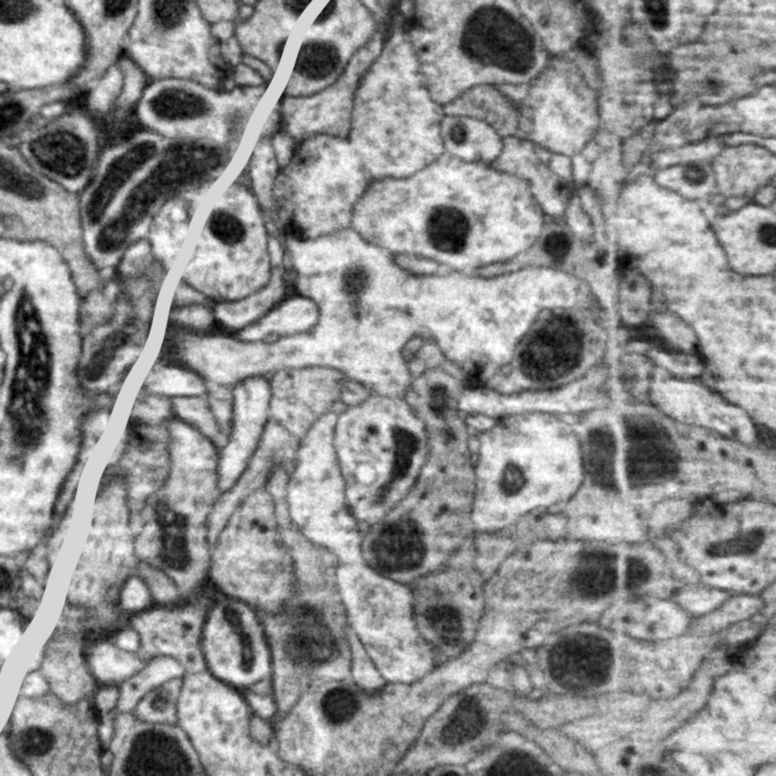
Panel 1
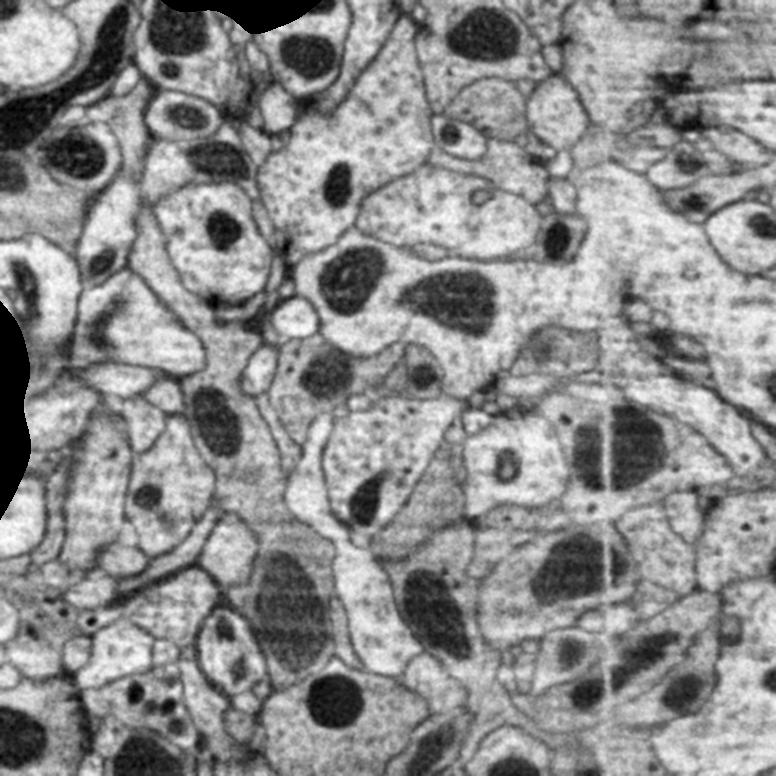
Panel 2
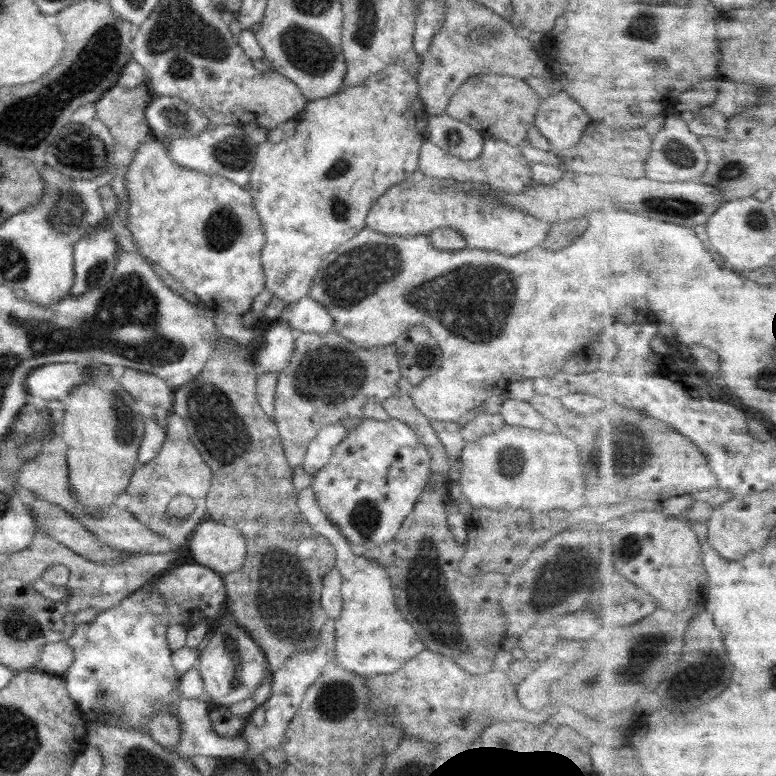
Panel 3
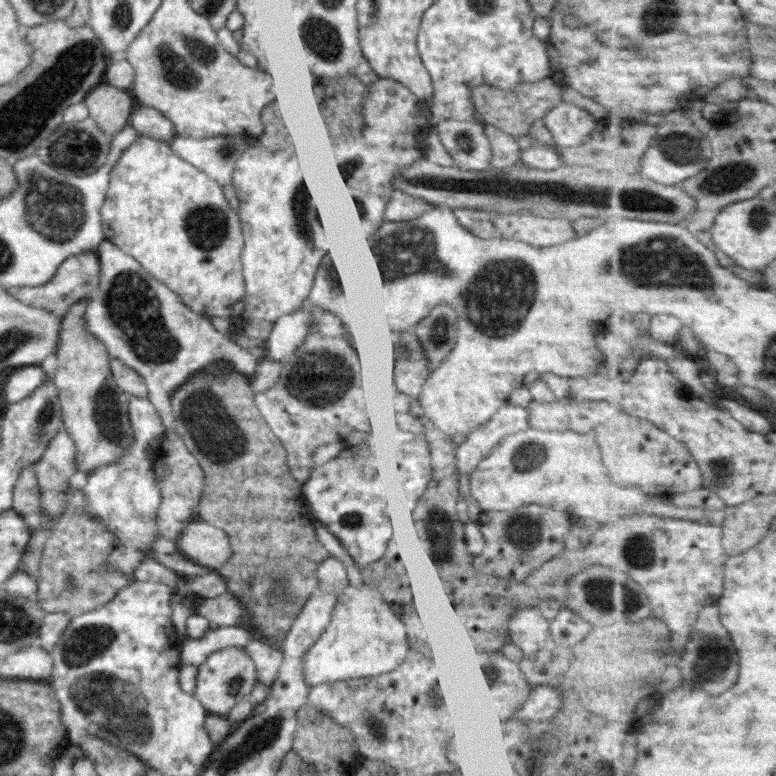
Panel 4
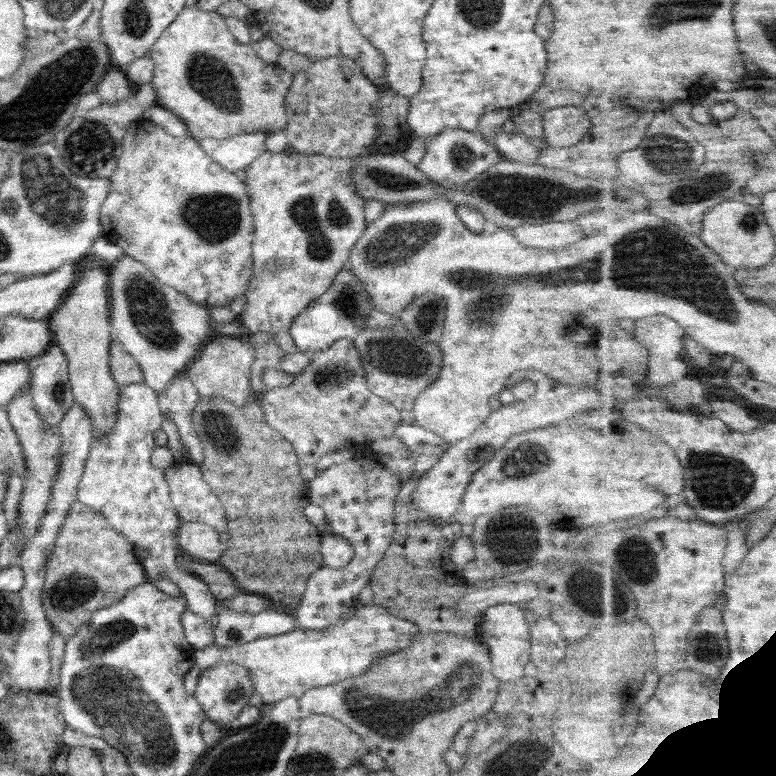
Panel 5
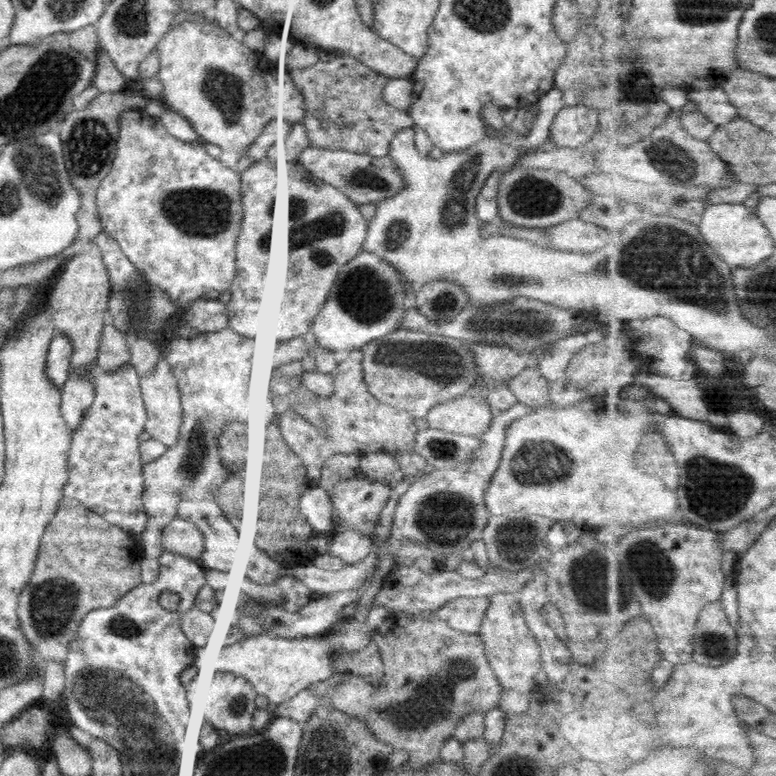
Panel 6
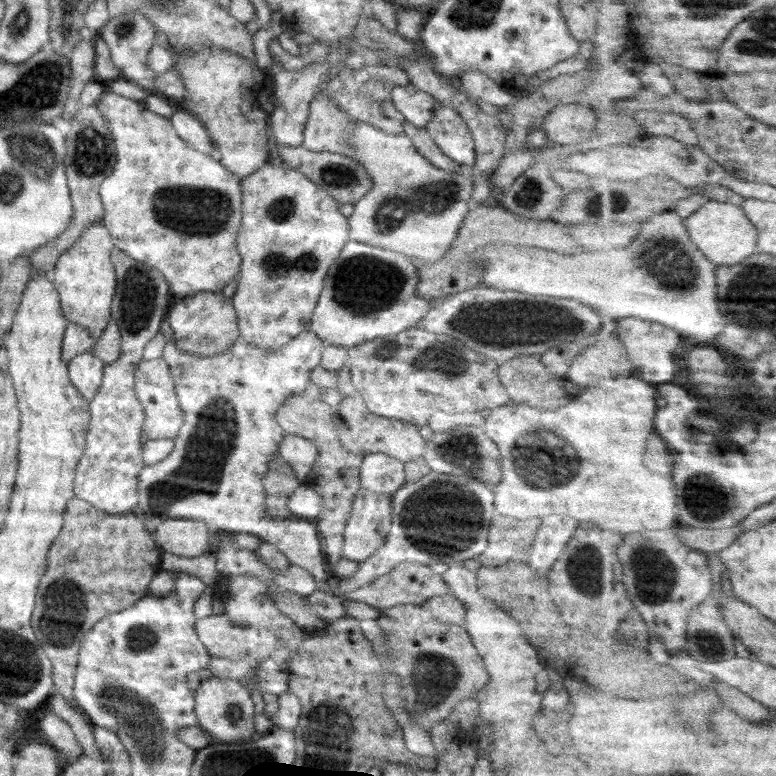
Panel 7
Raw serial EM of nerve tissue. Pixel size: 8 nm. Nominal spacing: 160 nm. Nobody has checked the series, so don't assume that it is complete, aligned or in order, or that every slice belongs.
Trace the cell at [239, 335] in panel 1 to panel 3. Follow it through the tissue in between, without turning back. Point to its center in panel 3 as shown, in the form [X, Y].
[307, 316]

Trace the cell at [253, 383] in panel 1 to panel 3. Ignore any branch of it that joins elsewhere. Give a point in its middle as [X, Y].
[278, 344]

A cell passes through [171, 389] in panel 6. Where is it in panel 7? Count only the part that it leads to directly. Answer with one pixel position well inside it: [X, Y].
[155, 390]

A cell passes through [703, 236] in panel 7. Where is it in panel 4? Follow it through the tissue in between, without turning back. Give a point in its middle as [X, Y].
[751, 233]

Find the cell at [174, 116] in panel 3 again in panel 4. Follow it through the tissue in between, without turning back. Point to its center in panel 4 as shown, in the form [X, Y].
[149, 123]

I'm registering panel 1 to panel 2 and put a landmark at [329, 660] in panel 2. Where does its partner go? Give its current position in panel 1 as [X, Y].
[335, 663]

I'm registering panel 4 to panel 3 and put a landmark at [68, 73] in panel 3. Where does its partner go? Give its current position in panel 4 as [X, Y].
[55, 77]

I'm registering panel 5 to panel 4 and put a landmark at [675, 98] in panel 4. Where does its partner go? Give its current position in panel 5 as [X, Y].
[664, 101]

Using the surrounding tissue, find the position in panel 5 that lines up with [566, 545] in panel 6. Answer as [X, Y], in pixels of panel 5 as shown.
[561, 544]

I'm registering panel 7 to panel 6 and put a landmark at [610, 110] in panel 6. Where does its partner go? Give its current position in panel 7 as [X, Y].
[604, 109]

